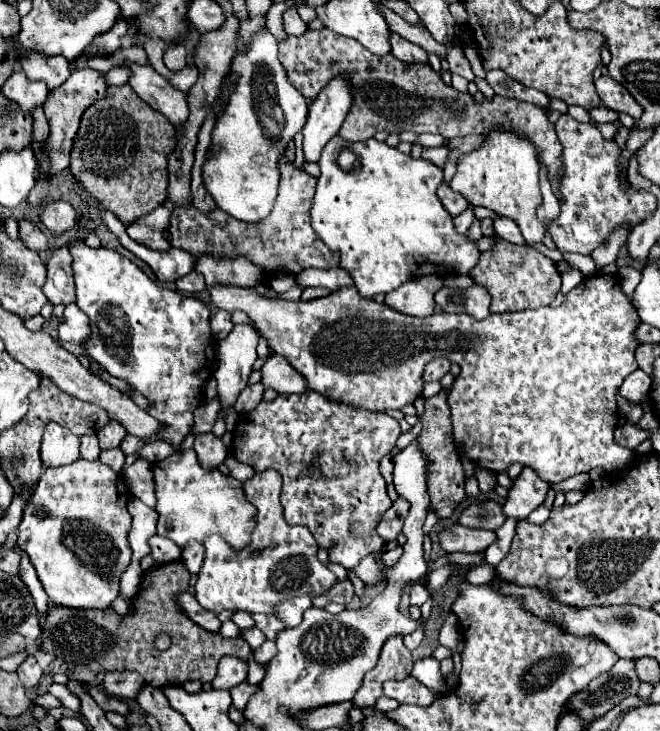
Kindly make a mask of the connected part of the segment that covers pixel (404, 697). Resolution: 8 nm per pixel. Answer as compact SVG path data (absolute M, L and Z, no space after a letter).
M408 675L402 681L386 681L384 695L396 699L398 703L412 703L412 705L422 705L422 707L430 705L436 699L436 693L428 691L428 687L424 687L412 675Z

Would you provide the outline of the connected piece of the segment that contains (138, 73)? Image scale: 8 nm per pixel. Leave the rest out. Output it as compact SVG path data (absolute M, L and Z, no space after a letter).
M128 63L128 67L134 71L128 85L140 95L140 99L160 111L166 119L170 119L170 123L184 125L190 115L186 93L174 89L160 73L148 65Z

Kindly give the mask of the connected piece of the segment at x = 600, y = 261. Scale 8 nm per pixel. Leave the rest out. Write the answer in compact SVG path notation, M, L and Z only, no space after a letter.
M622 227L622 229L616 229L596 251L592 251L592 259L596 263L596 267L606 267L610 263L616 261L616 255L620 251L620 247L626 243L626 237L628 237L630 229L628 227Z

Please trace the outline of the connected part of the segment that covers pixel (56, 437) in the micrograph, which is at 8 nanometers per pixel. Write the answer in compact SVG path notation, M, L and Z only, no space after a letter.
M48 423L42 435L40 457L44 467L74 463L76 459L80 459L78 435L72 435L68 429L60 427L58 423Z

